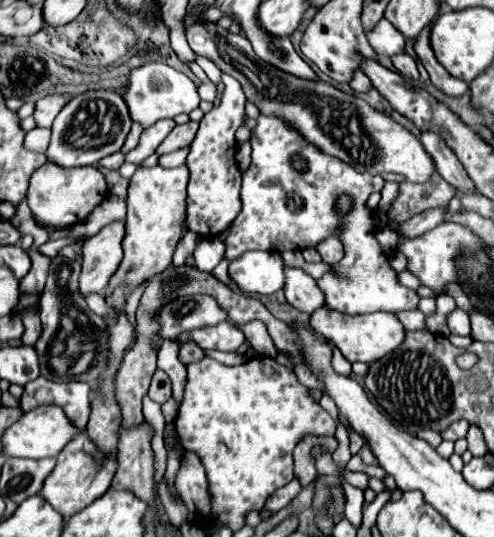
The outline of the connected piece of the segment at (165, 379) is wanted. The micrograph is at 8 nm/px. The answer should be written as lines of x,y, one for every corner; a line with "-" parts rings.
156,369
154,377
152,377
152,385
150,385
150,391
148,391
148,397
152,401
156,401
158,405
162,405
164,401
168,401
172,395
172,383
170,383
170,377
162,371
162,369

